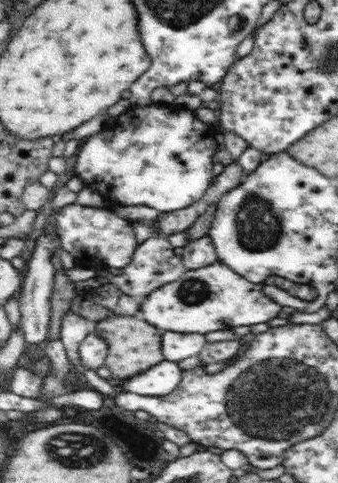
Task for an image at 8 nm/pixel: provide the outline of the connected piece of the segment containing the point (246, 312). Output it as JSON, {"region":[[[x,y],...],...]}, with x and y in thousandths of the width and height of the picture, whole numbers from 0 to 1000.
{"region":[[[642,538],[601,555],[550,559],[536,576],[464,596],[429,613],[411,642],[441,671],[485,685],[553,694],[796,667],[825,654],[834,636],[784,611],[775,590],[737,584]]]}

